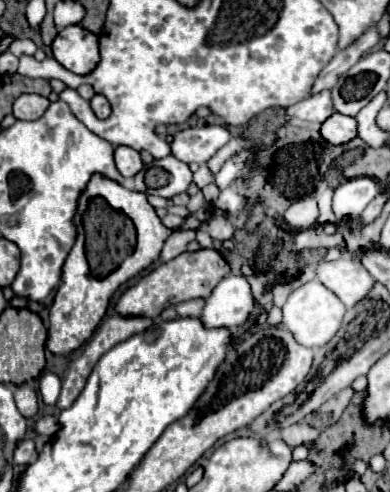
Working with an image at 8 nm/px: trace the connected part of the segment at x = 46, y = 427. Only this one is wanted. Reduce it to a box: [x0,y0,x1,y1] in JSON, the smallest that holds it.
[33,416,59,436]

